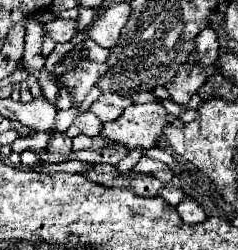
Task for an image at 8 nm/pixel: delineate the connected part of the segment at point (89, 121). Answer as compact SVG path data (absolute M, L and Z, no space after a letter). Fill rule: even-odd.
M87 111L87 113L81 113L81 115L71 123L71 127L65 131L65 135L71 137L71 139L77 137L77 135L97 137L97 135L101 133L101 129L103 129L103 123L99 121L99 117Z

